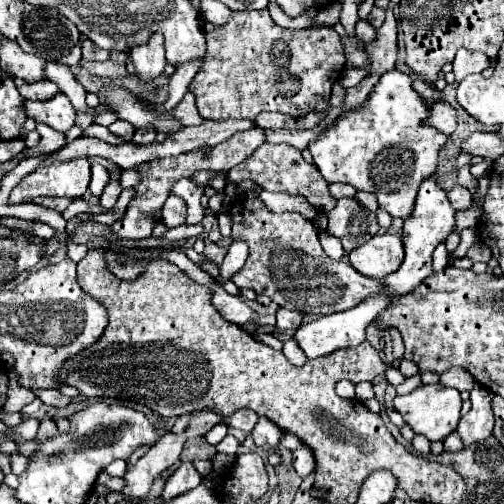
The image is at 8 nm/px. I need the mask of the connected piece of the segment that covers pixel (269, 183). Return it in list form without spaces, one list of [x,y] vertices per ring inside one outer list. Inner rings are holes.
[[[284,142],[282,144],[262,144],[250,158],[246,158],[244,162],[240,162],[232,170],[228,170],[228,180],[236,182],[236,184],[242,180],[252,180],[264,190],[272,190],[272,192],[282,190],[288,194],[300,194],[300,196],[308,198],[308,202],[324,214],[330,212],[332,206],[336,204],[336,200],[328,192],[328,182],[322,178],[322,174],[318,174],[318,168],[314,164],[308,164],[302,158],[302,152],[298,148],[284,144]]]

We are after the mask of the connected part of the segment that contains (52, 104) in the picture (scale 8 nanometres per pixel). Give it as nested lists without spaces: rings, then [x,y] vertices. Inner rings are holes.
[[[58,92],[54,98],[46,102],[24,100],[24,110],[30,118],[44,122],[58,132],[68,132],[76,124],[76,110],[68,96],[62,92]]]

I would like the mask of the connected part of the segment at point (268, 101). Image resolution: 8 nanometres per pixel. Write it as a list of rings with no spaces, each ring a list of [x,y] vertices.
[[[266,8],[232,12],[230,20],[220,26],[206,22],[204,34],[206,34],[208,52],[202,60],[198,74],[190,84],[190,92],[196,96],[200,116],[210,120],[226,120],[226,118],[254,120],[260,112],[266,110],[290,114],[294,118],[302,118],[308,112],[324,112],[328,110],[330,90],[346,68],[344,48],[334,28],[330,26],[302,28],[302,30],[280,28],[278,24],[272,22]]]

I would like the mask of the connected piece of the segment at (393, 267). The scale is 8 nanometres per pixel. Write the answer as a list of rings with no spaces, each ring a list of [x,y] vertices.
[[[384,232],[376,234],[366,244],[350,252],[350,264],[364,276],[384,278],[400,268],[404,260],[404,246],[400,236]]]

